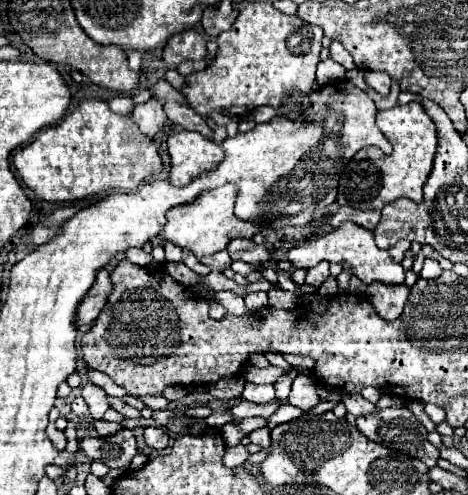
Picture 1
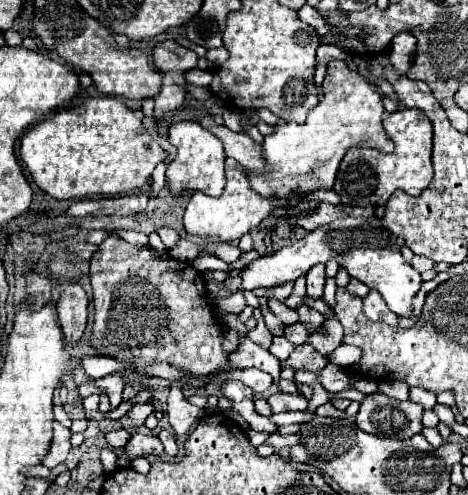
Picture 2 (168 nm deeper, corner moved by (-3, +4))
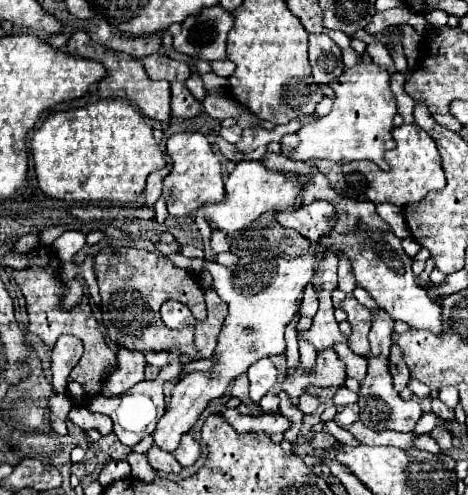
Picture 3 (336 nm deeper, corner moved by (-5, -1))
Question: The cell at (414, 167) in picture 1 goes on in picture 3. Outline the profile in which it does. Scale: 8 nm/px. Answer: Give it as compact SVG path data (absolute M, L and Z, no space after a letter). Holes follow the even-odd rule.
M411 123L411 125L395 127L393 139L397 145L393 151L387 151L385 155L385 159L391 165L387 173L383 173L375 163L369 163L369 161L349 161L343 165L319 161L319 171L329 179L329 185L339 195L345 195L347 199L357 199L357 201L393 203L397 207L403 207L407 203L421 201L431 191L441 191L445 187L445 173L441 169L439 151L433 137L425 129Z

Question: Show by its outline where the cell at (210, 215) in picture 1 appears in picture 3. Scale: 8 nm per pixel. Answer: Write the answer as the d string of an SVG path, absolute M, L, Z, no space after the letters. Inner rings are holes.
M239 161L235 169L225 179L225 201L221 203L207 203L203 205L205 221L209 225L215 225L219 231L233 235L245 227L249 227L259 215L267 211L285 211L287 207L299 207L301 205L301 179L285 179L279 171L269 171L257 161Z

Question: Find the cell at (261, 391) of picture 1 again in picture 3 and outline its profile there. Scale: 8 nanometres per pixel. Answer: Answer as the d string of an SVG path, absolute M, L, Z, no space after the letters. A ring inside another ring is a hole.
M265 357L265 359L259 359L257 363L253 363L253 365L247 369L247 377L249 377L249 383L251 383L251 399L253 399L255 403L259 403L261 397L275 385L277 369L275 369L273 363Z

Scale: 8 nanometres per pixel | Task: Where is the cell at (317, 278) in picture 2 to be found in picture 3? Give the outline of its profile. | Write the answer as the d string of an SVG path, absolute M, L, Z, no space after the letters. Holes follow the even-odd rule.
M309 285L305 289L305 297L303 297L299 313L305 315L305 317L315 317L315 313L317 313L317 291L315 291L313 285Z

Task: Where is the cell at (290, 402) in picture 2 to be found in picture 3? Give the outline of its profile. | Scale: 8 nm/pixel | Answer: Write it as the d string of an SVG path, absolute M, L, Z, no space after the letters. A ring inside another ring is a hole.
M301 395L301 399L297 401L297 409L299 411L303 411L303 415L309 415L309 413L313 413L315 409L317 409L317 405L319 405L319 399L317 397L313 397L313 395Z

